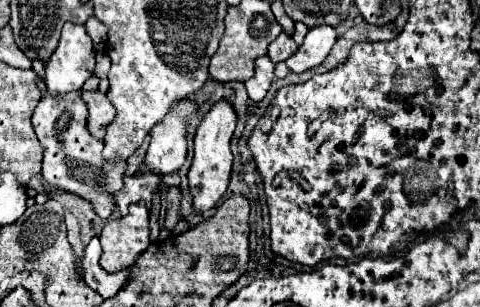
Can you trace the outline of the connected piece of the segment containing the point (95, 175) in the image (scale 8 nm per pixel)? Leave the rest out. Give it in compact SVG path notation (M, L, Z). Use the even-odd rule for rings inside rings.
M41 90L41 100L33 114L33 128L45 148L43 178L57 188L77 194L87 200L101 218L109 218L115 208L115 192L123 188L127 160L105 160L101 156L101 142L87 130L87 106L79 92L55 96Z

